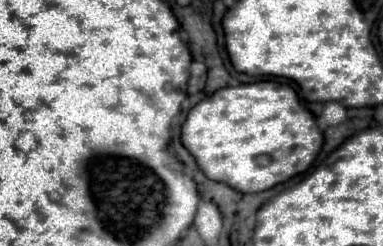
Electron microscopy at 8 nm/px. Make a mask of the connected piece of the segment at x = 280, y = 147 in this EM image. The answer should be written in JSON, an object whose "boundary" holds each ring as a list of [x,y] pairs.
{"boundary":[[[261,80],[253,84],[221,88],[211,96],[203,98],[199,104],[195,104],[189,110],[185,124],[181,126],[181,142],[191,152],[199,170],[209,180],[223,182],[247,194],[269,190],[275,184],[287,182],[289,178],[305,172],[321,150],[323,134],[317,128],[313,114],[299,102],[291,86],[273,80]]]}

